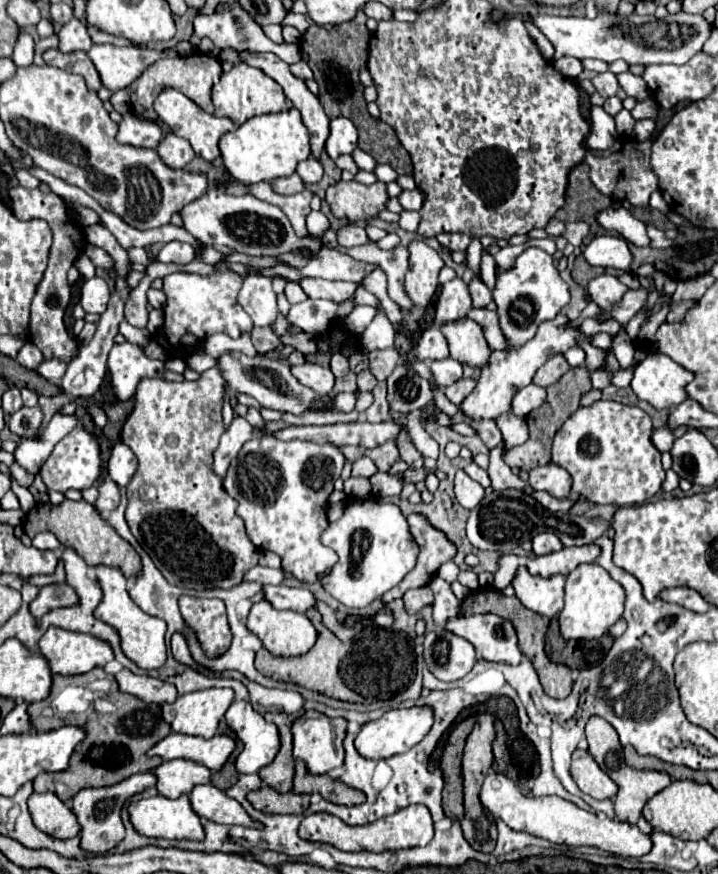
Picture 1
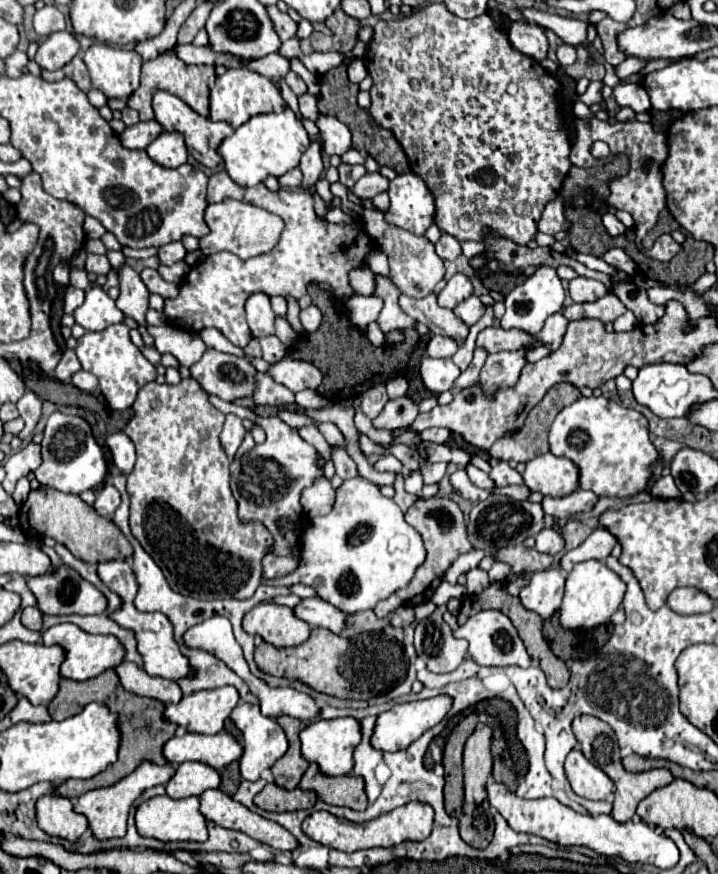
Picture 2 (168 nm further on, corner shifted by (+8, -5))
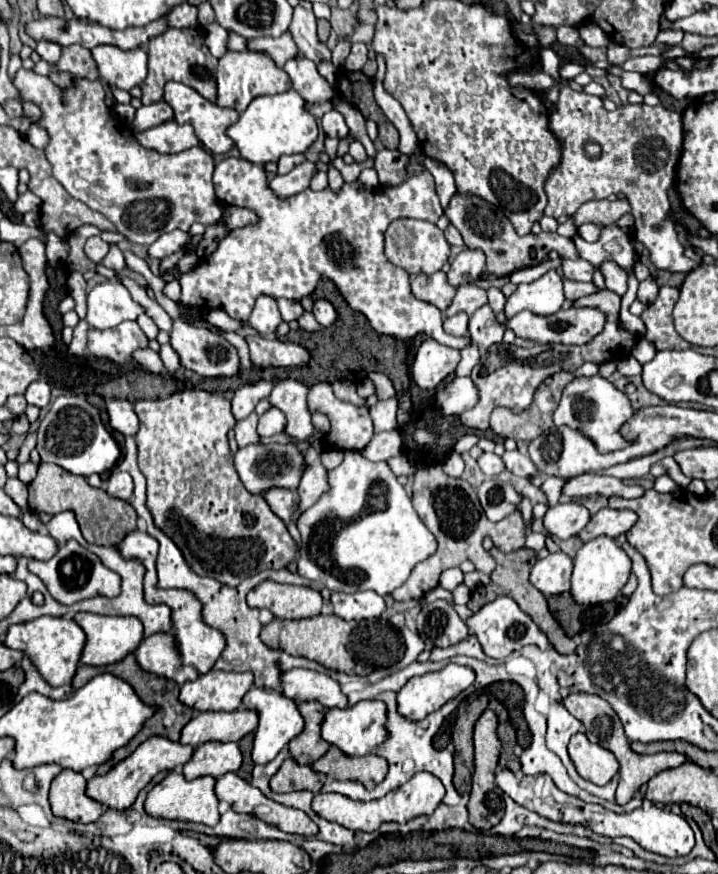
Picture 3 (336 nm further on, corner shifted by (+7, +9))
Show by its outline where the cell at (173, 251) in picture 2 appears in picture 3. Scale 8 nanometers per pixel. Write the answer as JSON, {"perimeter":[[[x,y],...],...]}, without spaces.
{"perimeter":[[[172,230],[172,232],[168,232],[168,234],[162,234],[162,236],[148,248],[148,256],[160,260],[160,258],[164,258],[164,256],[170,256],[170,254],[182,250],[188,240],[190,240],[190,234],[188,234],[188,232]]]}

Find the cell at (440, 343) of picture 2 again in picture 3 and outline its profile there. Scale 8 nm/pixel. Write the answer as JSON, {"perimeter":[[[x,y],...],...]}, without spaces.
{"perimeter":[[[460,312],[460,314],[452,316],[452,318],[446,318],[444,328],[452,336],[466,336],[468,334],[468,314]]]}

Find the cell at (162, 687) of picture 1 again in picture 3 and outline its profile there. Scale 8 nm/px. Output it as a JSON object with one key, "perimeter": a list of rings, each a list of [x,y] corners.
{"perimeter":[[[158,632],[144,638],[134,654],[142,670],[166,676],[168,680],[174,680],[178,684],[196,680],[200,676],[196,668],[182,664],[182,654],[172,632]]]}

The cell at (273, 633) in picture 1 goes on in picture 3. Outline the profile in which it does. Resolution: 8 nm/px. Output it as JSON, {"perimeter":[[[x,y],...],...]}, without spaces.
{"perimeter":[[[266,580],[248,592],[248,604],[252,608],[268,608],[276,618],[298,620],[320,614],[324,600],[314,588]]]}

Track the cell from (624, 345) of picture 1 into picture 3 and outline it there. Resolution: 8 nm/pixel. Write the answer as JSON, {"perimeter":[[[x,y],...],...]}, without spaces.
{"perimeter":[[[640,338],[638,342],[636,342],[636,346],[632,348],[632,356],[640,362],[640,364],[646,364],[646,362],[650,362],[654,356],[656,356],[656,348],[654,348],[654,344],[648,340],[648,338]]]}

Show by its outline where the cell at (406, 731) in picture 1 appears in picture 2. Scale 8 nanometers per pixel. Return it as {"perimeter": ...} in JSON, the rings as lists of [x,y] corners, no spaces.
{"perimeter":[[[435,696],[429,700],[417,700],[417,702],[407,702],[407,704],[397,704],[393,710],[383,712],[377,716],[373,734],[371,734],[371,746],[381,752],[397,752],[405,750],[409,744],[413,744],[423,732],[433,728],[443,720],[443,716],[451,708],[451,698],[449,696]]]}

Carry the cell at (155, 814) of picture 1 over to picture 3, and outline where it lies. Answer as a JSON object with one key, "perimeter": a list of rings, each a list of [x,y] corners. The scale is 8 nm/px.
{"perimeter":[[[172,770],[172,772],[168,772],[168,776],[160,784],[156,784],[148,792],[144,808],[150,816],[170,818],[170,820],[186,820],[186,822],[202,822],[206,826],[214,826],[220,820],[214,784],[216,784],[214,776],[200,776],[196,780],[186,780],[182,772]]]}

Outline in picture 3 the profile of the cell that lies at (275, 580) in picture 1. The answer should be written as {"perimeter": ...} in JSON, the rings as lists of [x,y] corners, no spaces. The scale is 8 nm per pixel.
{"perimeter":[[[344,452],[344,460],[338,468],[328,472],[330,490],[320,496],[298,520],[298,526],[306,526],[306,536],[300,544],[298,574],[328,586],[334,592],[358,592],[374,590],[380,596],[394,592],[406,582],[412,568],[436,552],[436,538],[418,518],[412,508],[412,500],[404,486],[390,472],[386,462],[372,462],[360,452]]]}

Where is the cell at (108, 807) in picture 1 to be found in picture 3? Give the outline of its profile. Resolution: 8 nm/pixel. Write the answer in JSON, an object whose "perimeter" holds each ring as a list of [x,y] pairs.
{"perimeter":[[[152,736],[146,742],[142,742],[128,758],[120,760],[118,764],[114,764],[108,774],[104,776],[94,776],[92,780],[88,780],[88,788],[86,794],[102,804],[106,804],[108,808],[118,808],[118,810],[126,810],[134,804],[138,792],[162,770],[174,770],[180,764],[186,764],[194,754],[194,746],[188,744],[180,744],[180,742],[172,742],[164,736]]]}

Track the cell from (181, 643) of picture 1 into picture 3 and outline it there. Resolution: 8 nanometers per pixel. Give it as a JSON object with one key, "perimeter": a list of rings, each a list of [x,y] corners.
{"perimeter":[[[294,668],[282,674],[284,696],[290,696],[296,702],[318,700],[324,708],[348,708],[348,696],[342,692],[338,680],[328,674]]]}

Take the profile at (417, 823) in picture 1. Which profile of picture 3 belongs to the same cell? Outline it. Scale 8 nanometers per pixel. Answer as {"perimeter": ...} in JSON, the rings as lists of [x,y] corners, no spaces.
{"perimeter":[[[418,772],[406,784],[402,784],[396,790],[388,792],[384,798],[362,802],[362,800],[350,800],[348,796],[342,796],[342,794],[324,794],[324,792],[318,792],[314,796],[312,808],[314,808],[314,812],[318,816],[322,816],[322,818],[326,818],[330,822],[342,824],[344,828],[362,830],[362,832],[374,832],[382,822],[404,824],[410,818],[420,816],[420,814],[430,816],[430,812],[434,812],[434,808],[442,802],[444,794],[446,794],[444,784],[434,774],[430,774],[430,772]]]}

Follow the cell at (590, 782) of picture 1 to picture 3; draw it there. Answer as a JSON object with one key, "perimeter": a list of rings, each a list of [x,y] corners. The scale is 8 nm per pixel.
{"perimeter":[[[582,732],[572,736],[568,752],[576,764],[578,774],[598,786],[608,784],[618,772],[616,756],[610,750],[598,744],[592,744]]]}

